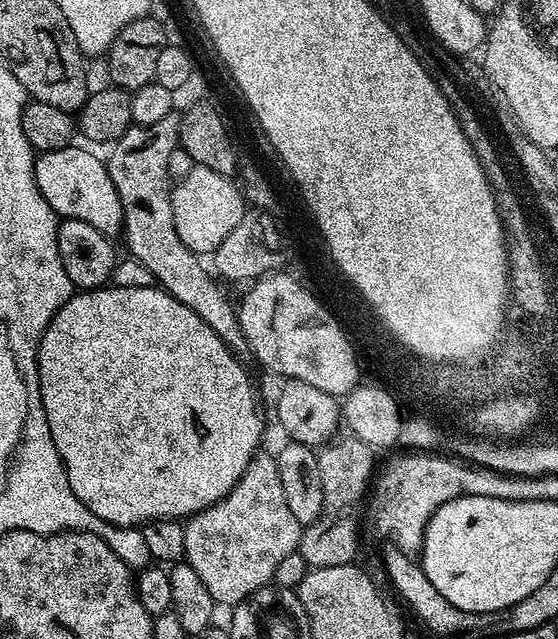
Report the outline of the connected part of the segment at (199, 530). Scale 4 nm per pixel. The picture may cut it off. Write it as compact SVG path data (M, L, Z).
M272 455L254 456L247 466L243 478L219 502L215 502L202 512L195 512L184 521L185 560L199 574L207 594L218 605L236 606L242 600L266 587L274 579L276 567L283 558L298 551L301 546L303 525L287 507L287 497L283 494L283 482L279 482L279 466Z

